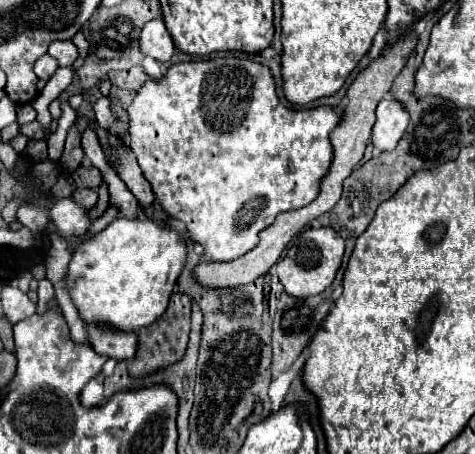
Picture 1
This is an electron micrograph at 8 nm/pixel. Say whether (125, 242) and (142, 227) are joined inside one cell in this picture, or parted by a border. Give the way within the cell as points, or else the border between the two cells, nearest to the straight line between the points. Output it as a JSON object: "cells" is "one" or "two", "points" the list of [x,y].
{"cells":"one","points":[[134,233]]}

